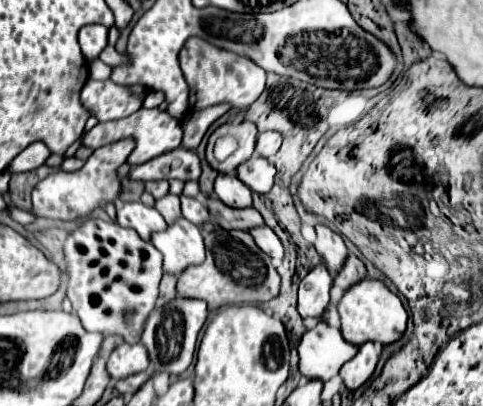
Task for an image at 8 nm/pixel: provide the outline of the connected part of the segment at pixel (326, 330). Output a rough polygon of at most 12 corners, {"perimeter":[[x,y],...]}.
{"perimeter":[[320,321],[298,345],[300,373],[330,381],[356,355]]}

